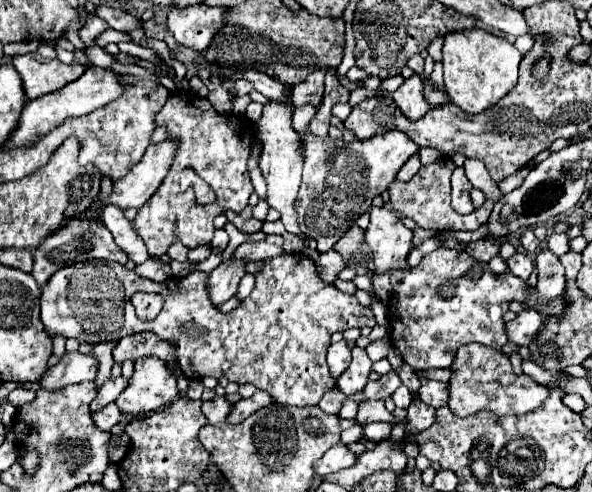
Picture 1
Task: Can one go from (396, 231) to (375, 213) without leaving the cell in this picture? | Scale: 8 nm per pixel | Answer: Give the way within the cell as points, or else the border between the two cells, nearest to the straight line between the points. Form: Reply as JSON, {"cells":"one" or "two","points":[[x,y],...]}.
{"cells":"one","points":[[386,225]]}

